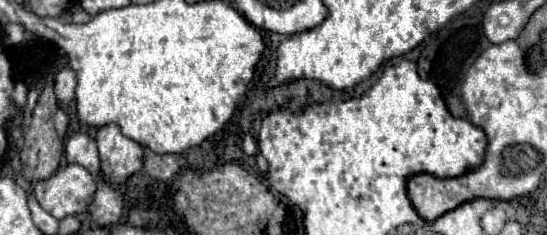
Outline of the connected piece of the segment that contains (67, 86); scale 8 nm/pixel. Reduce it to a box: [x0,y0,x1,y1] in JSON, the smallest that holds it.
[54,65,76,107]

